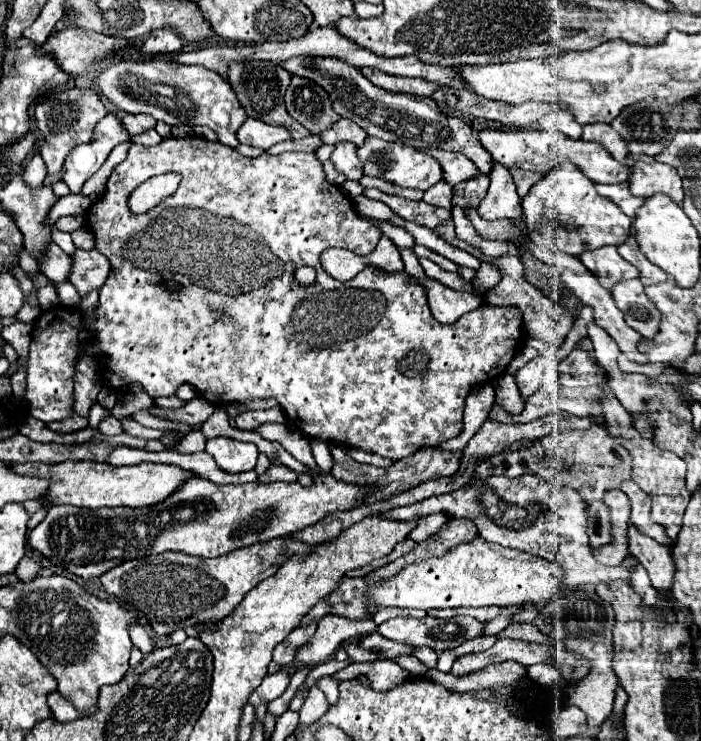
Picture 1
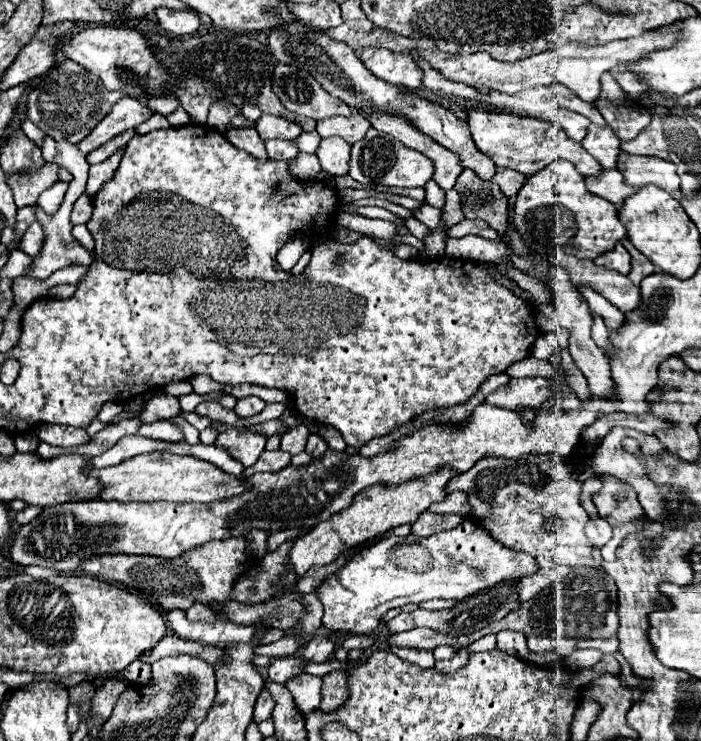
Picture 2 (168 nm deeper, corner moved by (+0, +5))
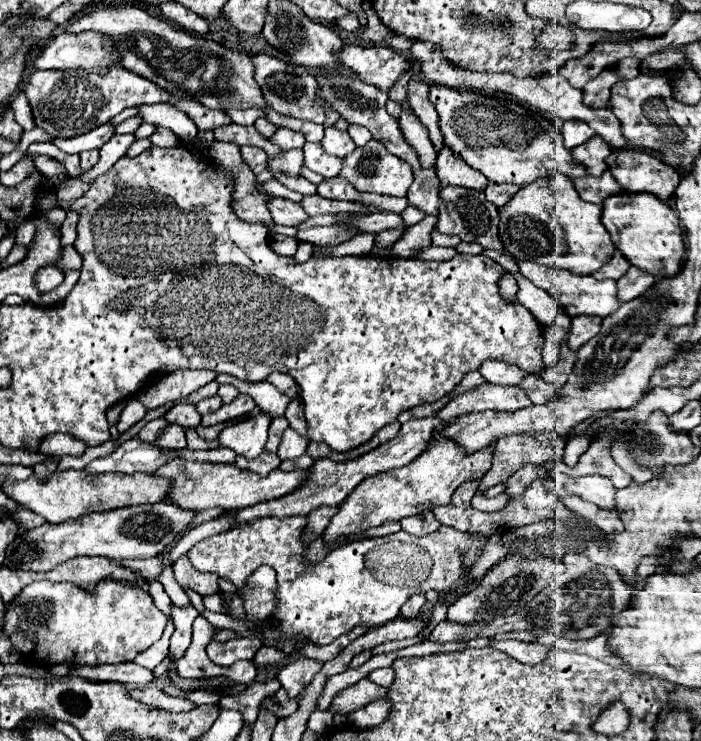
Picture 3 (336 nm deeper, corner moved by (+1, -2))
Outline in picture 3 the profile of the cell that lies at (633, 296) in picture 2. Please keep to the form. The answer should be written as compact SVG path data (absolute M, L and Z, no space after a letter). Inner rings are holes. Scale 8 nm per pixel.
M518 262L518 268L524 278L528 278L532 284L536 284L538 288L552 294L570 316L586 314L586 316L606 318L608 314L616 312L622 306L622 302L616 298L616 282L614 280L596 280L594 276L576 276L576 274L570 274L564 270L546 268L546 266L532 264L532 262Z

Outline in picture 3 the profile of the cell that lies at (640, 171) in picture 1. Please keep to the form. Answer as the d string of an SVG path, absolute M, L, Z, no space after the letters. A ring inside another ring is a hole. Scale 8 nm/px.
M632 148L614 150L612 156L608 156L608 168L624 192L648 192L660 200L672 198L682 178L674 166L658 156Z

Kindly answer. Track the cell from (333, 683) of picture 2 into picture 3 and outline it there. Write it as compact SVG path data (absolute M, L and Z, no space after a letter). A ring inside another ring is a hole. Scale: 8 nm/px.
M364 678L364 680L360 680L358 684L354 684L354 686L342 690L342 692L334 698L334 702L332 702L330 708L332 708L336 714L348 716L350 712L354 712L354 710L358 710L358 708L362 708L362 706L366 706L366 704L370 704L370 702L374 702L374 700L380 700L380 698L384 698L386 694L388 694L388 688L378 686L378 684L370 682L368 678Z

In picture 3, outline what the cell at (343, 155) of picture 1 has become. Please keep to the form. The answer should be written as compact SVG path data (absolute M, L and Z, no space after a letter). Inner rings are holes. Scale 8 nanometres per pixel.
M306 142L302 150L304 150L304 164L312 172L316 172L316 174L320 174L324 178L334 178L342 170L342 160L336 158L336 156L326 154L320 144Z

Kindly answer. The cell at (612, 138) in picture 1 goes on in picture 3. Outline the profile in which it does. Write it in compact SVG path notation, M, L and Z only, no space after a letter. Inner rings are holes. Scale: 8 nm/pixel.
M594 136L586 144L580 144L572 150L572 156L586 166L590 176L602 176L602 172L608 168L606 156L610 154L612 154L612 148L600 136Z

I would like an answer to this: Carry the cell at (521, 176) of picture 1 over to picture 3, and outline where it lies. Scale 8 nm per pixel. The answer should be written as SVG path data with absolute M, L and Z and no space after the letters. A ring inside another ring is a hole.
M488 184L488 188L484 190L486 200L490 200L492 204L496 204L498 208L504 206L516 192L520 190L520 186L514 184Z

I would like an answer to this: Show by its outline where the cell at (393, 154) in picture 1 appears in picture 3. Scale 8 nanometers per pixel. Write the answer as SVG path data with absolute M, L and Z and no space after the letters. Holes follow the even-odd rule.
M370 140L366 146L356 148L344 158L344 168L340 170L340 176L346 178L358 192L376 192L376 194L388 194L388 196L406 196L414 174L412 168L404 162L386 152L384 144L378 140Z

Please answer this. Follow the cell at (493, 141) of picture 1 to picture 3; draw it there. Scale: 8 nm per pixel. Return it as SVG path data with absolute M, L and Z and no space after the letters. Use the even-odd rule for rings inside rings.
M432 84L428 98L440 116L440 132L444 136L444 146L452 148L452 152L456 152L456 156L460 156L460 160L464 160L468 166L482 172L488 178L488 182L492 182L492 184L508 182L508 184L516 184L516 186L528 186L530 182L534 182L538 178L552 176L554 172L562 172L568 178L586 176L586 168L572 158L570 150L564 148L562 132L548 118L506 98L506 94L480 94L480 92L454 90L448 86Z

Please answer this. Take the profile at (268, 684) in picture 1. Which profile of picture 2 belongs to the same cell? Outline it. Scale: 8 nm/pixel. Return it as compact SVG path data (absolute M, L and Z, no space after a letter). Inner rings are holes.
M267 687L259 693L257 697L257 703L255 703L255 713L253 713L253 719L259 723L263 719L269 719L271 717L271 711L275 707L275 699L271 697L271 693L267 691Z

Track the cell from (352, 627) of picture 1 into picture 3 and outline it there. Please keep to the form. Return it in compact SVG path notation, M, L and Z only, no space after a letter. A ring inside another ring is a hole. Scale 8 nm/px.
M298 658L298 660L290 660L288 664L282 666L282 670L278 672L278 680L280 684L286 688L290 698L296 698L302 688L306 688L310 684L310 680L314 678L314 674L322 668L320 662L310 660L310 658ZM288 686L292 690L288 690Z

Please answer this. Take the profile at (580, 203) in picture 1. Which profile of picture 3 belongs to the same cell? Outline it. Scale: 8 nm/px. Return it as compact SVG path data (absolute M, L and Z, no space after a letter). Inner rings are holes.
M556 172L554 176L540 178L520 188L518 194L500 208L498 234L504 250L516 260L530 260L586 276L602 268L614 252L614 244L602 228L600 214L600 206L584 202L574 190L572 180Z

